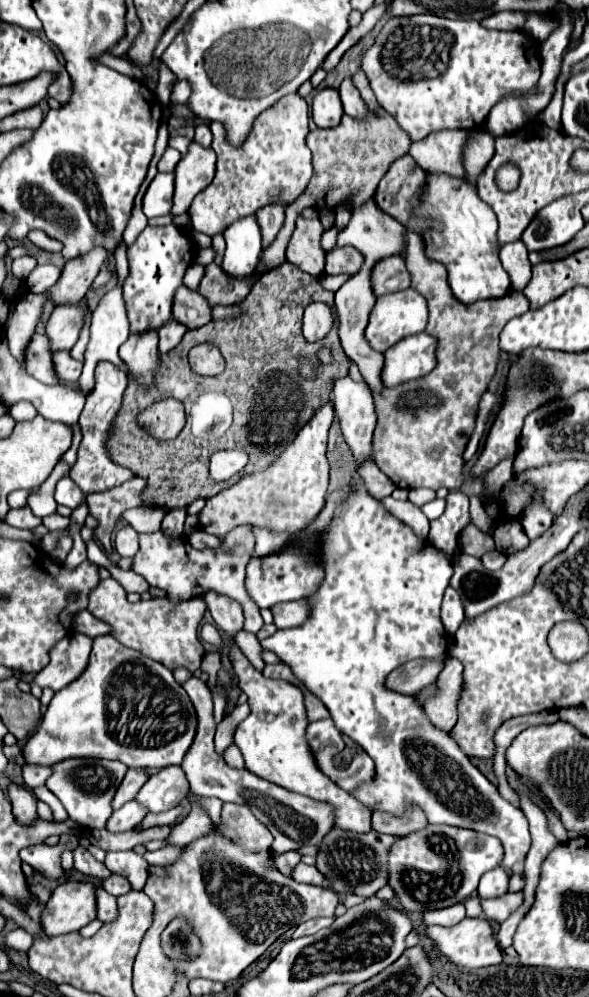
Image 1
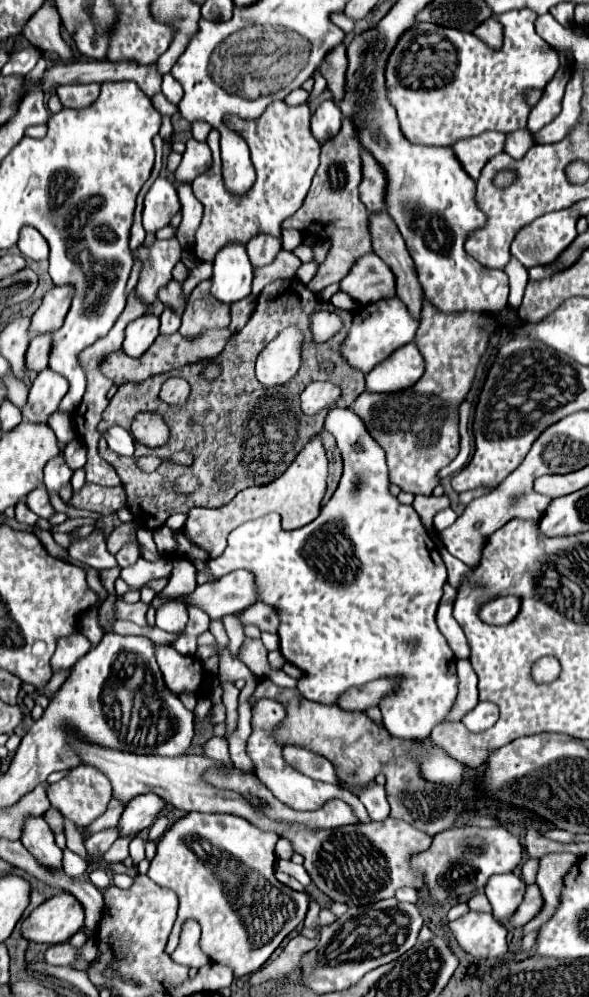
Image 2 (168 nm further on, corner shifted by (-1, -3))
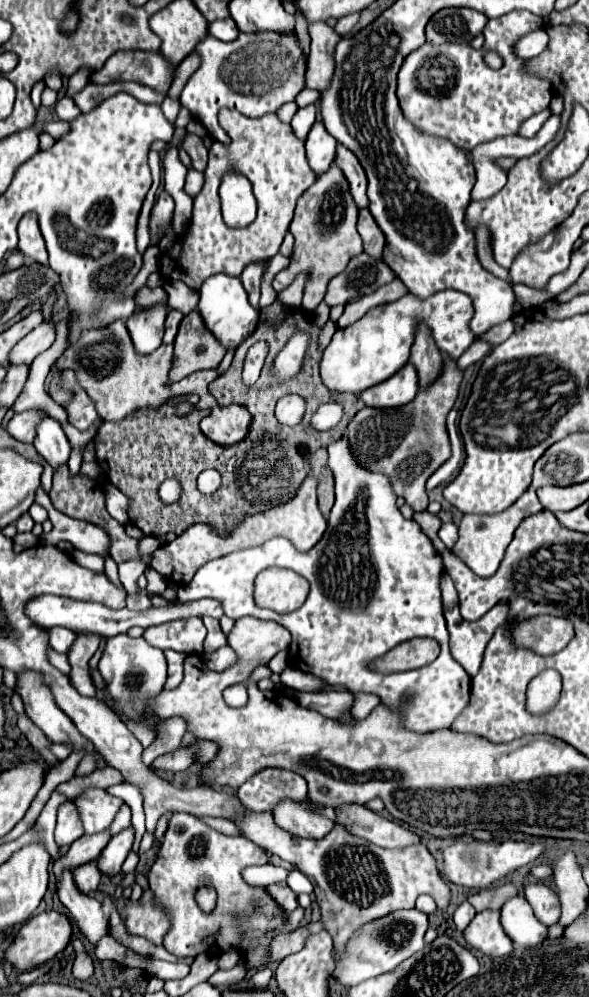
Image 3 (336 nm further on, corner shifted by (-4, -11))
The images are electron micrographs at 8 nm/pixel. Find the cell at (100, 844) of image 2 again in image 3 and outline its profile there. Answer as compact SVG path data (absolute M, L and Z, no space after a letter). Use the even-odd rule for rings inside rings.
M90 861L74 871L74 885L76 885L76 889L80 889L80 893L90 895L92 891L96 891L100 877L102 877L102 873L96 867L96 861Z

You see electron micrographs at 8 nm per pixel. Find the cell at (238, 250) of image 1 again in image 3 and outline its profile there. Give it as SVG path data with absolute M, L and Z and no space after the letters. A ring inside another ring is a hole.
M220 273L206 279L200 287L200 301L196 309L204 325L208 325L210 333L224 345L226 351L242 345L242 341L246 341L254 333L258 323L258 311L248 305L248 293L244 291L240 277L228 277Z

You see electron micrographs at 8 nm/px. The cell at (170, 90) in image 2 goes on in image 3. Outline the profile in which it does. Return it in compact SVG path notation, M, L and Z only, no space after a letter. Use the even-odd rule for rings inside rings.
M166 97L164 103L162 103L162 113L164 113L164 117L168 119L168 123L174 123L174 121L176 121L178 111L180 111L180 101L174 101L174 99Z

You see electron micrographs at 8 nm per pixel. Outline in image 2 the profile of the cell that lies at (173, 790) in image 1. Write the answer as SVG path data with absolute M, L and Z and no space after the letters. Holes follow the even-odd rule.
M145 793L145 795L137 795L133 801L127 803L121 821L119 821L119 829L121 829L121 837L131 835L131 833L139 833L145 827L151 827L155 823L155 819L161 815L161 811L165 809L165 799L157 797L155 793Z

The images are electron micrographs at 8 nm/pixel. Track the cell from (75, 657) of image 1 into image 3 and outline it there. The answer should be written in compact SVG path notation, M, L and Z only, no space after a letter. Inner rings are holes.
M64 627L48 629L48 637L50 637L50 645L58 653L66 653L70 649L70 645L74 643L74 639L76 639L76 635L70 629L64 629Z

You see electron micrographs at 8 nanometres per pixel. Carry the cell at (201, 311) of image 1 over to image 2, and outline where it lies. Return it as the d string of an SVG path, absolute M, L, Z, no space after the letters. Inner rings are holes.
M171 281L169 285L165 285L165 287L159 291L159 299L161 299L167 307L171 307L173 311L177 311L177 313L183 313L183 307L185 307L185 301L187 301L187 297L183 295L181 283L177 283L177 281Z

